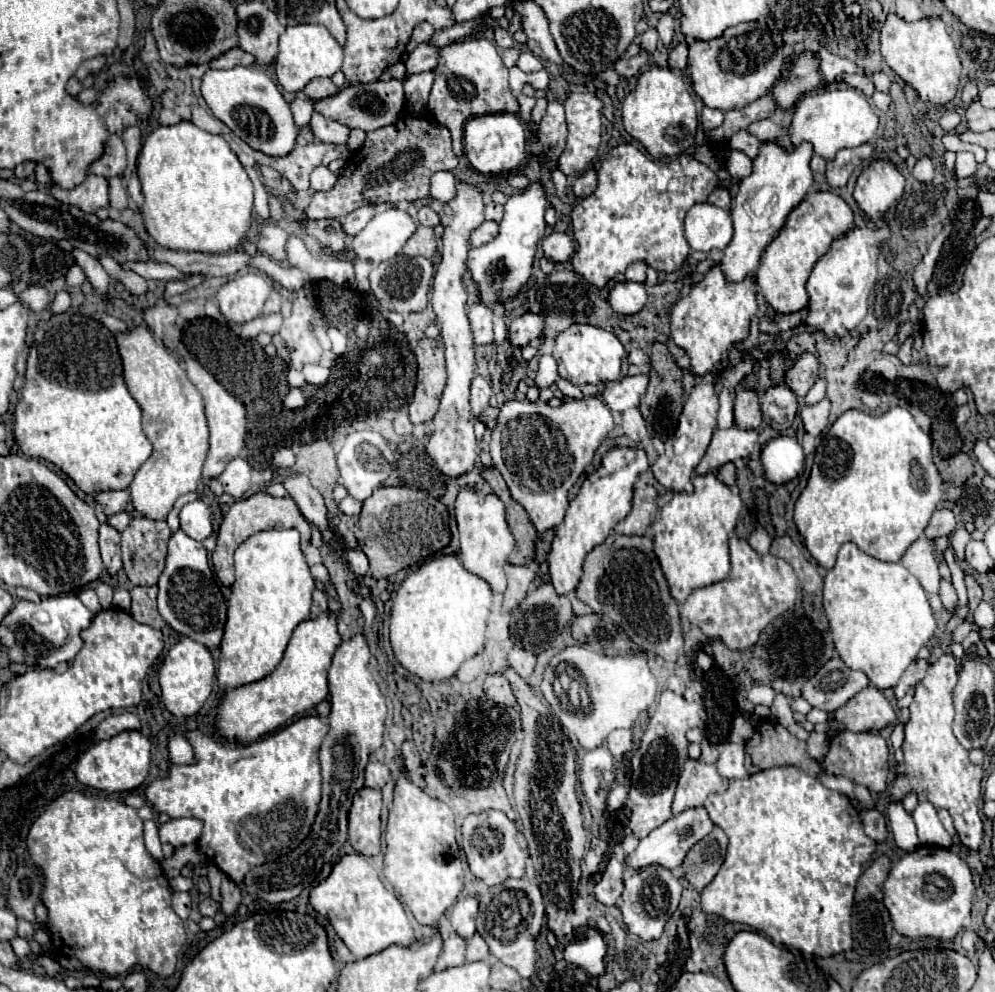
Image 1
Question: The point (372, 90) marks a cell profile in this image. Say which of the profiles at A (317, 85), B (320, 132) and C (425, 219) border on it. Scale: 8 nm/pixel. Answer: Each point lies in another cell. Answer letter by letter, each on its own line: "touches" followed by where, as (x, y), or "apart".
A: touches (329, 96)
B: touches (333, 119)
C: apart

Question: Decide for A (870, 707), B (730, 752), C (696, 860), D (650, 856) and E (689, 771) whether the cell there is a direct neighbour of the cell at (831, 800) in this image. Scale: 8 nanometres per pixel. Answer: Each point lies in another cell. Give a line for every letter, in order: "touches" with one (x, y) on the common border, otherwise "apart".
A: apart
B: touches (739, 778)
C: touches (724, 855)
D: touches (708, 815)
E: touches (714, 793)

